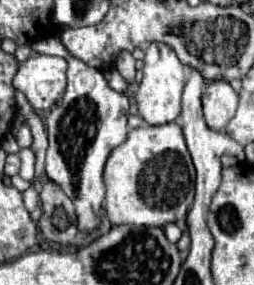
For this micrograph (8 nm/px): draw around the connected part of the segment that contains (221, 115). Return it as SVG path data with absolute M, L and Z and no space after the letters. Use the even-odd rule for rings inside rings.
M213 82L203 90L203 116L211 130L223 132L227 122L235 116L237 94L227 82Z

